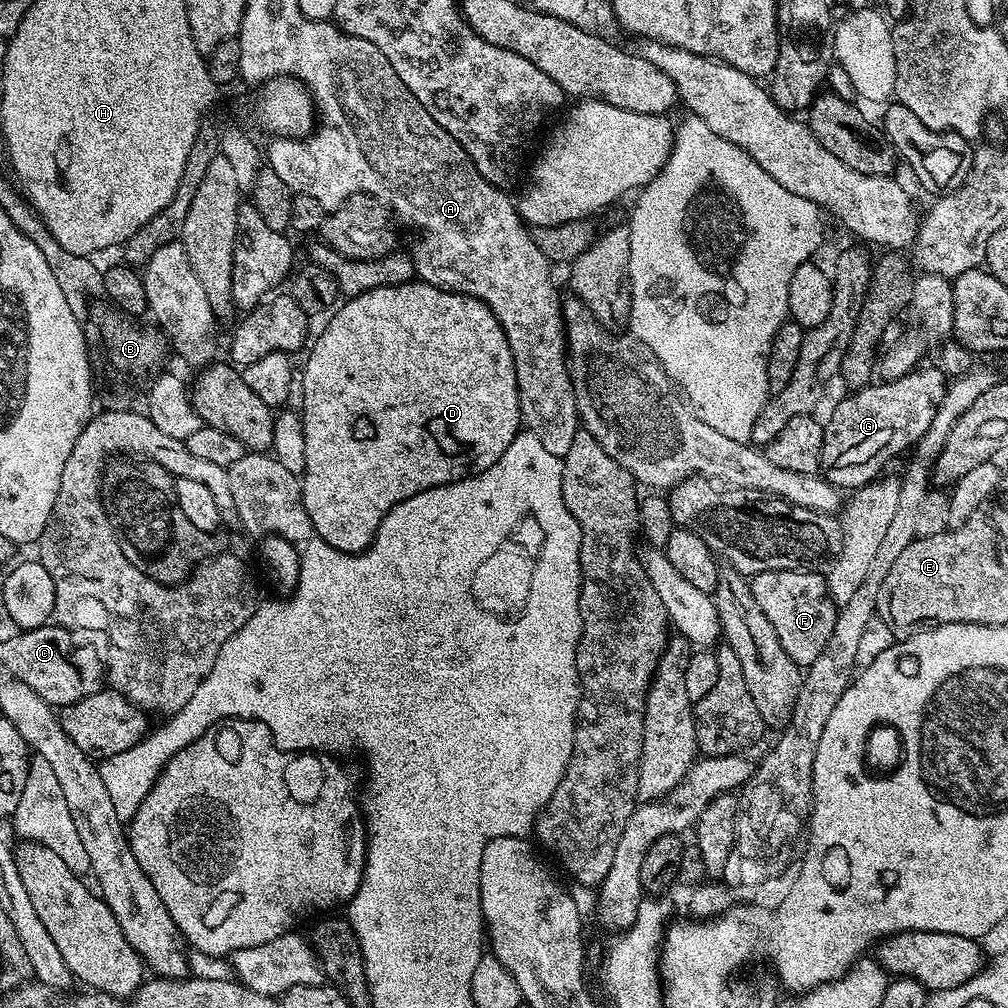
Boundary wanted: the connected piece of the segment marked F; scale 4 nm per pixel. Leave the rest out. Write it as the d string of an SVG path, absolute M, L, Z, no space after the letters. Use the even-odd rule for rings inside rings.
M766 570L751 577L754 602L758 604L758 610L766 618L766 622L773 627L773 632L778 636L778 642L782 644L782 650L790 654L795 664L807 666L826 650L826 642L830 642L830 634L834 634L834 622L838 605L832 600L828 592L828 581L816 570Z

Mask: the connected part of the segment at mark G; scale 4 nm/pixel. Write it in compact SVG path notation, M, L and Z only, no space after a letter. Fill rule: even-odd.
M920 366L916 371L897 380L873 382L867 388L849 391L845 400L837 399L830 414L830 422L824 426L820 455L820 462L828 483L840 490L861 488L864 484L871 484L881 475L880 467L883 464L890 463L895 456L902 455L904 451L907 453L915 449L917 442L930 430L930 422L934 422L936 405L940 404L942 398L948 393L949 381L944 378L946 378L945 373L939 367Z

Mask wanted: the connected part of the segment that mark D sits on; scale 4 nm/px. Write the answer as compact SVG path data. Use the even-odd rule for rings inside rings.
M416 278L406 284L391 284L366 290L357 296L347 297L343 302L344 305L341 303L327 317L328 325L321 330L320 337L311 341L312 349L311 344L307 349L309 352L308 361L304 364L304 410L302 409L305 434L302 487L306 514L312 523L313 533L338 550L357 553L364 551L372 543L382 518L398 502L427 488L449 484L494 466L494 462L502 458L506 446L510 446L517 432L521 431L522 421L510 342L506 342L506 334L498 318L478 298L465 296L463 292L447 292L445 288L425 284L423 280Z

